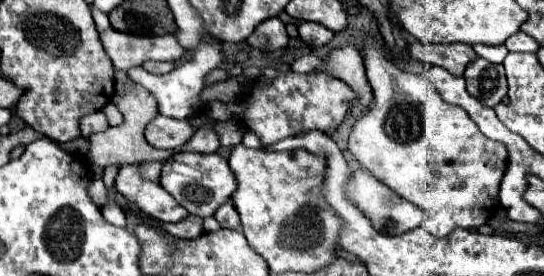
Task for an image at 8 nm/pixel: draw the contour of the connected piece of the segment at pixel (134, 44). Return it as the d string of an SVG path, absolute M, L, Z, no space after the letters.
M109 27L103 33L99 33L99 39L105 53L111 57L115 69L121 69L121 71L143 65L149 59L179 61L185 53L173 35L139 37L139 35L127 35Z

